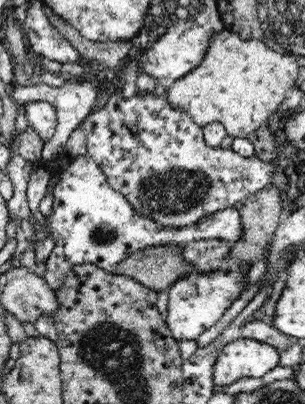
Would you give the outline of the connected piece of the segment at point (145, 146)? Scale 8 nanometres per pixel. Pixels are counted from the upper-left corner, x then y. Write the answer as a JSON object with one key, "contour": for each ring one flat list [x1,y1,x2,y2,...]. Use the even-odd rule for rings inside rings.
{"contour":[[121,92,111,95,101,110,85,118,82,126,86,134,88,155,105,174,109,186,121,193,137,213,165,227,190,226,213,212,217,213,217,210,243,202,259,190,270,187,278,167,273,160,263,162,255,155,244,158,231,150,207,146,203,129,193,123,187,113,171,109,167,105,167,97,152,96,146,92,145,96,133,95,129,99,123,98]]}

